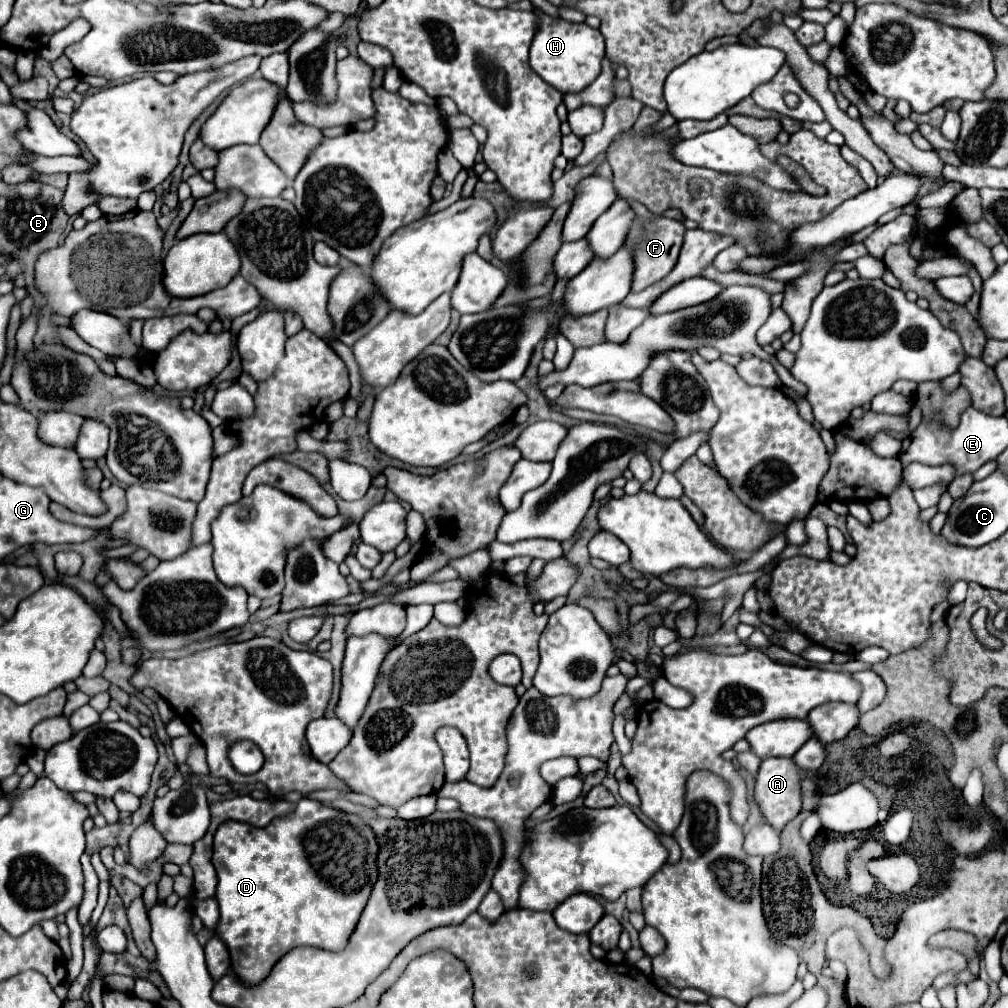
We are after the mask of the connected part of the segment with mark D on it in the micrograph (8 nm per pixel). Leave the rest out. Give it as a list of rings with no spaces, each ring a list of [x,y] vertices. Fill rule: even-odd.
[[[301,798],[291,814],[273,818],[271,824],[265,828],[251,828],[249,824],[229,820],[229,822],[223,822],[219,830],[215,832],[213,866],[219,876],[215,898],[219,902],[219,914],[221,914],[215,934],[225,942],[227,950],[231,952],[229,954],[231,970],[243,984],[259,986],[271,974],[279,958],[283,958],[295,946],[317,946],[323,950],[337,952],[347,944],[367,904],[371,886],[363,886],[359,892],[353,892],[353,894],[345,894],[331,888],[331,884],[315,876],[315,868],[311,868],[301,844],[303,832],[307,832],[309,828],[315,828],[315,824],[321,824],[323,820],[335,820],[335,818],[347,820],[347,814],[335,808],[329,808],[321,802]]]

